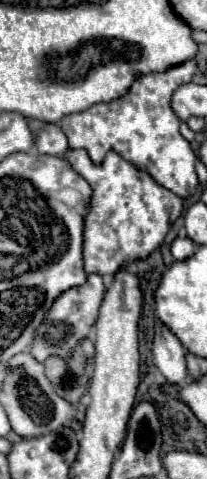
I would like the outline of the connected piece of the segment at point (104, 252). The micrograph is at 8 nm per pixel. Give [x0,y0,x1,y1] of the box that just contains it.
[66,150,183,274]

